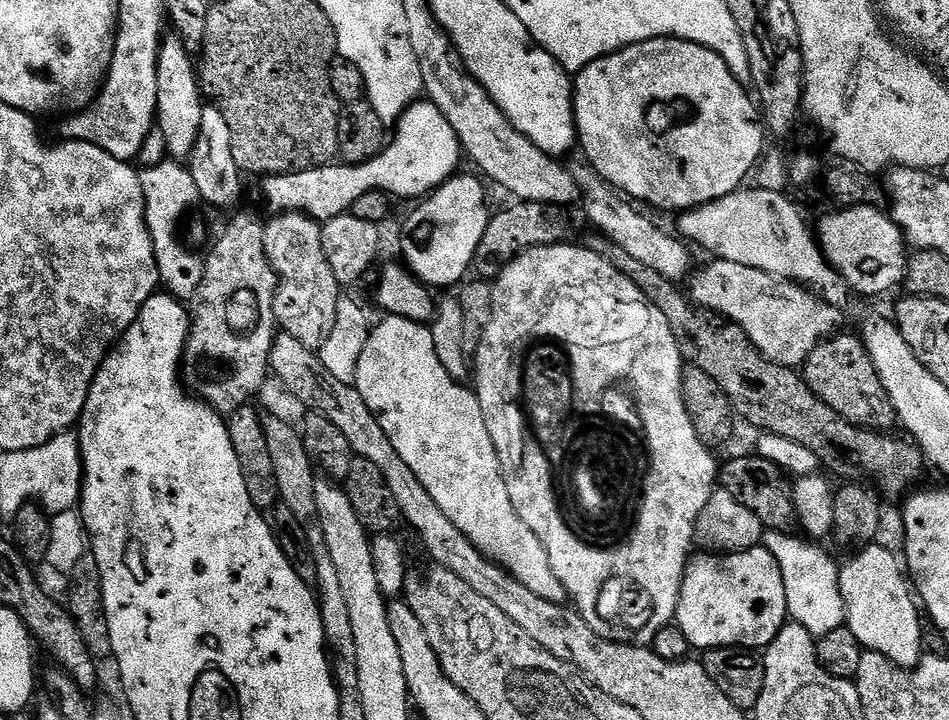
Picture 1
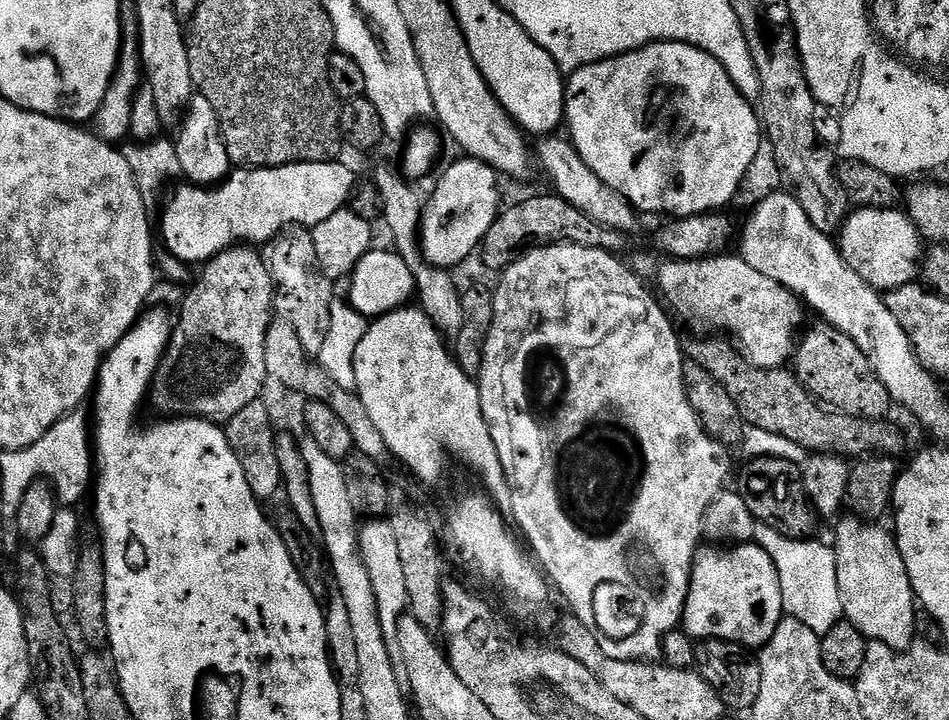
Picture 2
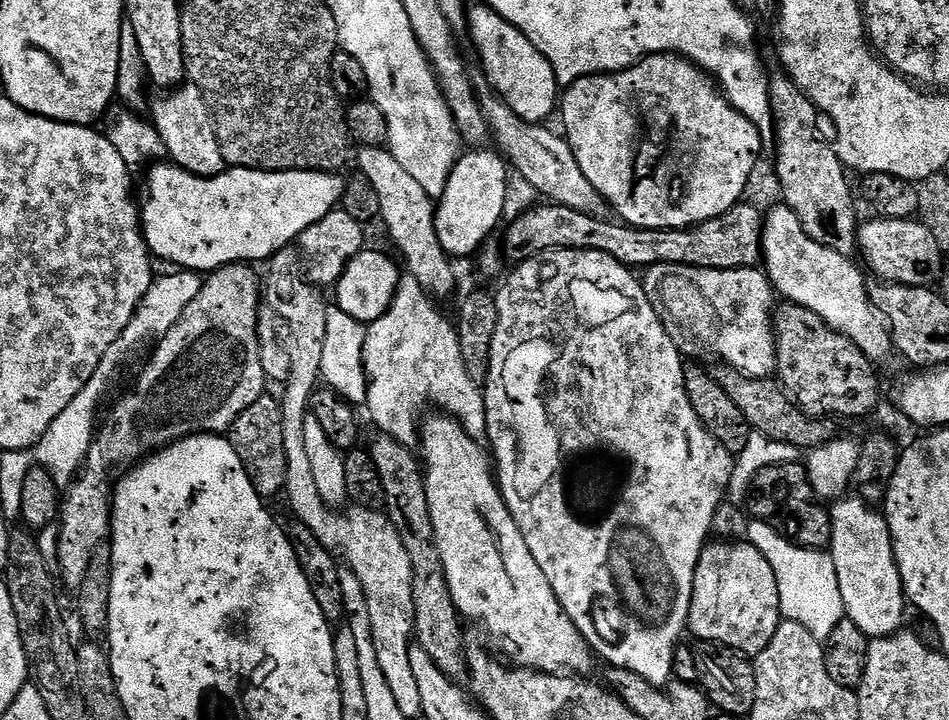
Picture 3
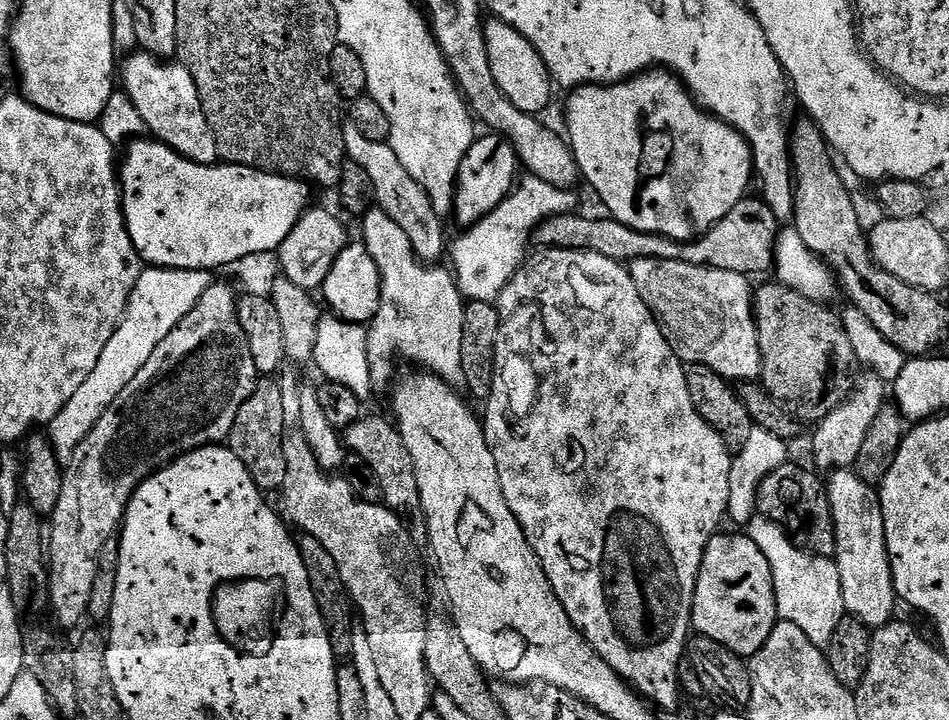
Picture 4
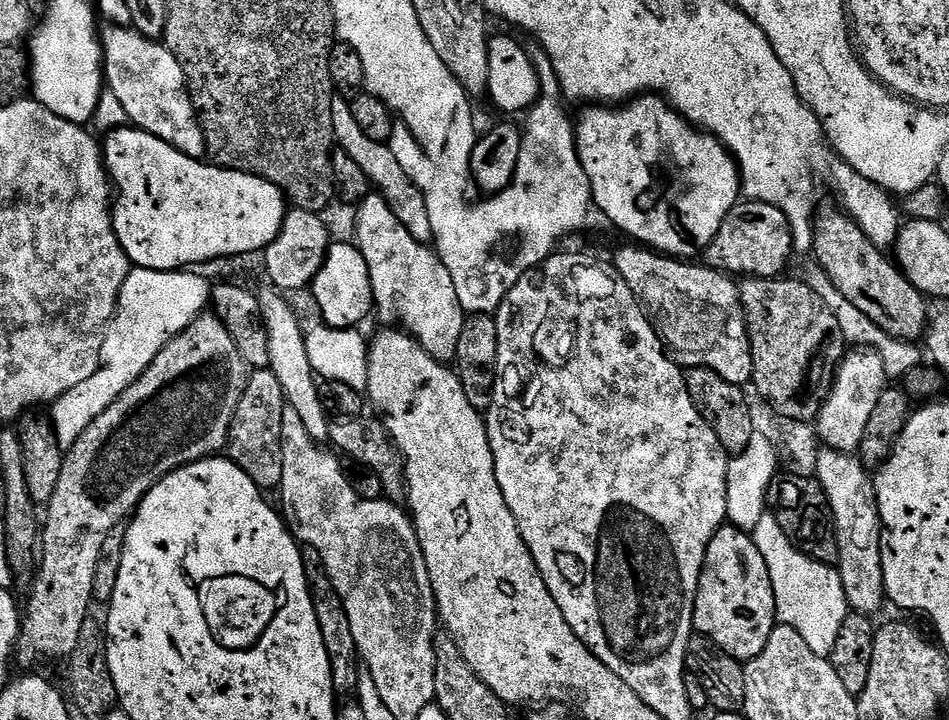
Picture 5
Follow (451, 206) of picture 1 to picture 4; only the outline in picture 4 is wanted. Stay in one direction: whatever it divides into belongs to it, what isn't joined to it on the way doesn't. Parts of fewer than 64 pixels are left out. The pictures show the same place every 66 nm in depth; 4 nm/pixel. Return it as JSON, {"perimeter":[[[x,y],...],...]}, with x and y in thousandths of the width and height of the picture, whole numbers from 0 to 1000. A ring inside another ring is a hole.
{"perimeter":[[[510,186],[512,189],[498,193],[495,208],[491,208],[491,219],[487,219],[487,231],[483,236],[481,249],[481,275],[478,279],[478,301],[485,314],[496,314],[503,311],[509,300],[516,297],[529,279],[538,272],[542,265],[542,257],[545,254],[544,233],[546,239],[546,224],[544,210],[540,199],[532,194],[531,190],[522,186]]]}

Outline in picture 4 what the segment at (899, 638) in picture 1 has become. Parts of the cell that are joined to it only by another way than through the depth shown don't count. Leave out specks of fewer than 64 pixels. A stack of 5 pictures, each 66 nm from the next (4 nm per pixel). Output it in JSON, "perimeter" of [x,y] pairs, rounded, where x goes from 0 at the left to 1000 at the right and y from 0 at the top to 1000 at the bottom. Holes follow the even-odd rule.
{"perimeter":[[[881,653],[871,663],[870,676],[875,692],[875,708],[881,732],[880,804],[885,806],[883,821],[889,832],[889,847],[901,856],[916,874],[941,865],[946,840],[942,803],[938,792],[938,775],[934,764],[932,721],[927,701],[927,685],[922,676],[902,661],[898,653]]]}

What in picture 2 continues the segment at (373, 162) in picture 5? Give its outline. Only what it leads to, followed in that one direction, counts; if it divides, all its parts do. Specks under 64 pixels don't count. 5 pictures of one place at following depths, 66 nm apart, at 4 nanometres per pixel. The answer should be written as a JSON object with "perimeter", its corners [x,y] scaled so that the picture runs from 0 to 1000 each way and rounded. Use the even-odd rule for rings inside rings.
{"perimeter":[[[400,233],[394,246],[396,263],[403,269],[403,311],[413,321],[417,332],[415,347],[432,369],[436,381],[436,392],[440,407],[440,422],[445,432],[451,438],[453,447],[469,469],[479,469],[487,458],[487,410],[486,401],[481,401],[476,390],[475,376],[458,372],[447,360],[447,351],[443,349],[443,297],[445,293],[445,272],[437,267],[435,257],[420,238],[412,239],[409,233]]]}

